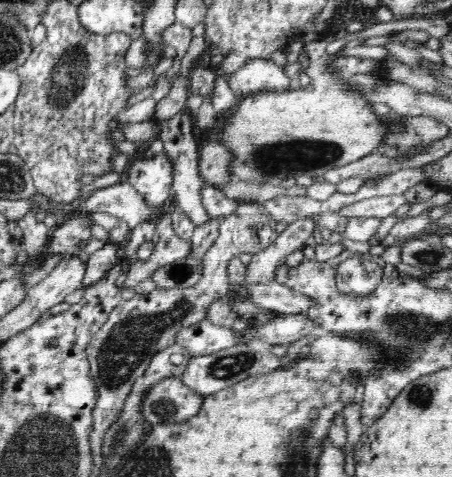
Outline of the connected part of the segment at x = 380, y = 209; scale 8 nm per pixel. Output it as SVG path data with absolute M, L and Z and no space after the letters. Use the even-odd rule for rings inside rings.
M392 194L390 196L368 197L368 200L360 200L356 204L343 206L339 213L346 217L386 218L394 214L395 210L406 203L404 195Z

